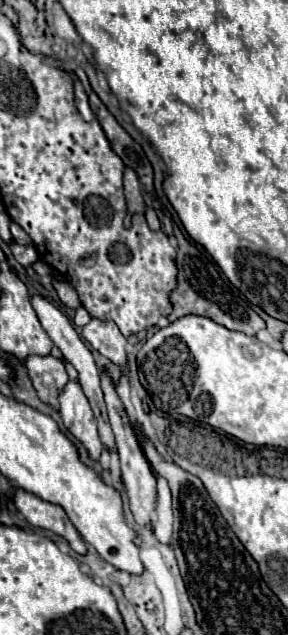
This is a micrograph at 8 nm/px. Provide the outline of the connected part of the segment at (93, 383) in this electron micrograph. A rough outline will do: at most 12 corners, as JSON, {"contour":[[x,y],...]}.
{"contour":[[36,295],[32,309],[52,343],[80,375],[98,419],[98,435],[116,453],[90,349],[50,301]]}

